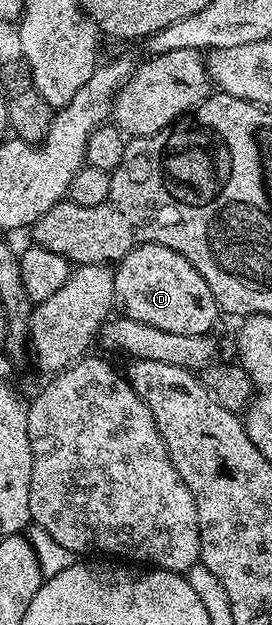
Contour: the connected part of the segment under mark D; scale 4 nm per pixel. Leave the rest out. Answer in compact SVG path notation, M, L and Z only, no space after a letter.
M138 245L115 264L112 280L115 302L129 319L142 321L142 325L154 325L154 329L166 329L166 333L206 335L213 330L218 308L210 285L202 281L202 273L198 273L182 253L166 249L166 245Z

